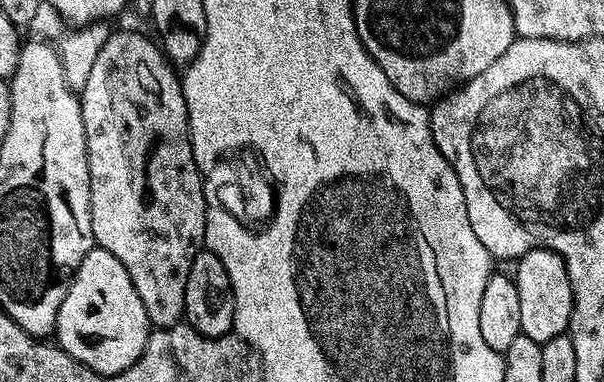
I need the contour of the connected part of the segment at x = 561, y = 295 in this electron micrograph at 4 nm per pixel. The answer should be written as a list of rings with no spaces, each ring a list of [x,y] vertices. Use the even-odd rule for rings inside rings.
[[[537,248],[518,257],[516,267],[518,269],[512,272],[512,279],[520,294],[521,335],[532,338],[538,344],[547,344],[569,329],[570,315],[574,309],[574,295],[566,263],[560,254],[547,248]]]

